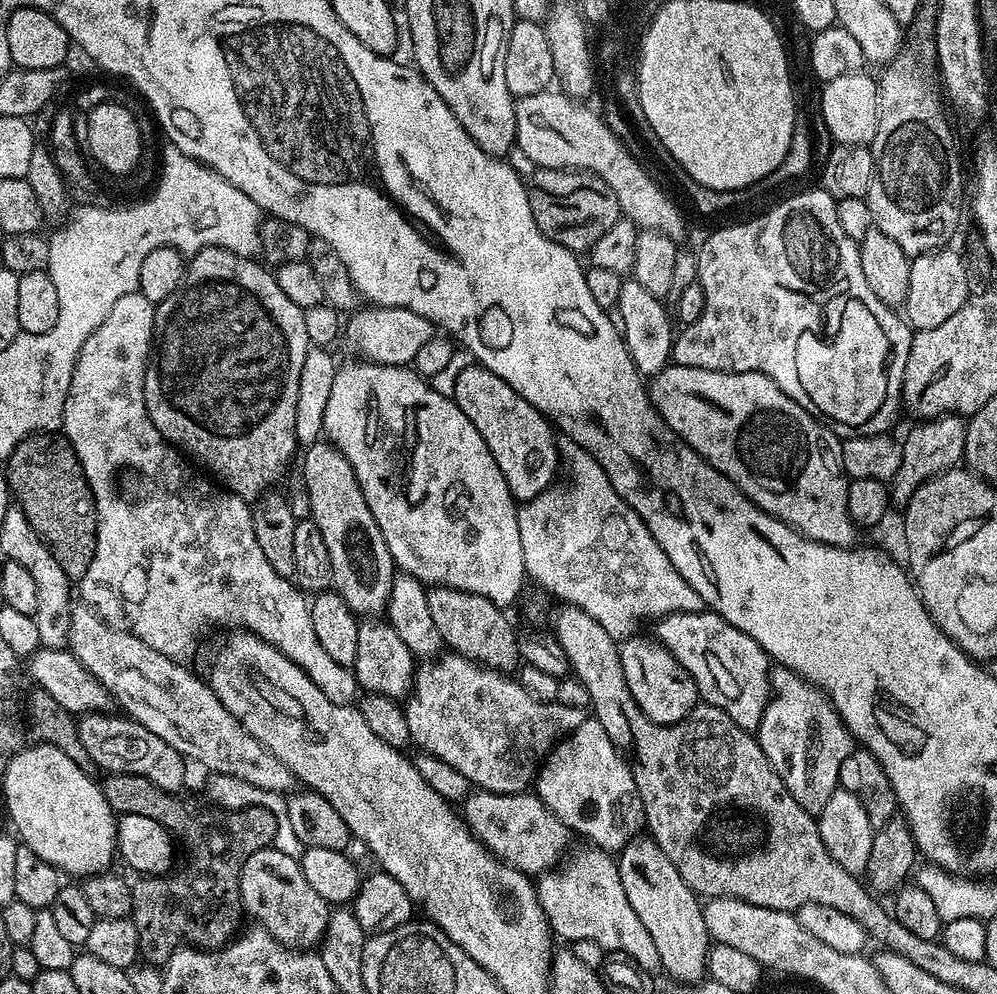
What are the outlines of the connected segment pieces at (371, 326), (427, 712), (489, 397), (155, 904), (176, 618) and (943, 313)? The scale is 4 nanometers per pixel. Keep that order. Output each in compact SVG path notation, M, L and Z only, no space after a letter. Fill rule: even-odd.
M364 306L347 317L342 328L342 344L345 344L356 355L353 357L359 358L361 361L369 364L385 364L386 366L398 367L400 365L411 365L414 354L418 354L418 349L425 342L430 342L432 335L434 335L432 323L426 318L422 318L422 314L414 314L414 310Z
M441 654L417 667L412 691L404 704L404 713L410 726L412 744L420 747L421 753L440 758L466 777L469 785L494 794L529 791L544 757L561 738L569 736L586 719L583 708L538 702L522 690L519 679L495 672L493 668L484 668L473 660L455 654Z
M480 362L466 366L466 370L458 375L451 398L486 442L506 478L506 485L510 486L513 500L532 500L557 479L556 471L561 471L562 461L553 425L547 416L541 414L525 396L515 392L491 367Z
M117 772L115 774L108 774L103 777L102 787L104 790L104 797L109 806L112 807L112 811L117 814L142 814L143 816L149 816L154 818L162 826L166 826L169 832L181 845L188 844L188 872L179 872L179 870L173 871L171 874L165 874L162 876L146 876L137 879L132 884L132 914L131 920L134 922L134 926L138 930L138 946L140 947L140 956L143 959L148 959L150 963L157 964L157 966L163 966L168 963L168 959L179 949L185 946L191 946L193 948L199 948L201 950L219 950L229 943L237 935L238 929L241 927L240 916L242 917L242 905L240 902L240 875L242 874L242 866L246 862L246 858L250 858L250 854L254 854L258 850L269 847L272 844L272 839L276 833L276 823L274 822L274 814L270 814L270 810L262 810L262 806L250 806L249 808L234 808L231 810L225 810L223 808L217 808L215 806L203 808L200 804L195 804L192 800L183 800L183 795L167 792L158 787L157 784L151 784L144 776L135 776L134 774L122 774Z
M138 290L118 298L110 314L106 314L106 322L102 322L102 326L98 326L98 330L94 330L94 334L86 338L74 366L70 390L64 403L62 432L68 437L68 441L72 443L82 462L84 477L88 479L90 499L96 505L96 546L91 549L92 561L89 562L84 577L78 580L79 599L95 608L97 614L108 621L112 627L133 632L139 640L146 642L146 646L154 646L158 654L166 654L166 658L181 662L188 662L188 659L195 654L196 643L199 642L200 635L207 630L208 624L229 624L227 626L229 629L247 630L256 636L261 636L270 646L286 654L286 658L290 658L290 662L300 667L308 675L310 682L314 682L314 686L318 686L318 690L322 690L322 694L330 698L330 702L351 705L358 696L356 677L353 676L351 668L342 667L338 662L334 662L334 658L330 658L330 654L326 654L326 650L322 650L318 637L314 635L314 622L310 622L310 604L305 593L301 592L289 577L278 574L274 566L266 562L266 557L258 547L258 538L254 538L254 522L249 501L236 496L219 483L213 482L207 475L197 471L177 449L165 440L164 435L154 426L154 422L150 422L150 414L146 410L144 401L144 375L148 369L148 357L154 343L152 327L155 325L156 305L150 302L150 298L146 298Z
M949 246L911 257L910 286L906 289L902 312L913 329L930 330L934 326L942 326L950 314L958 314L960 307L968 301L968 268L954 249Z

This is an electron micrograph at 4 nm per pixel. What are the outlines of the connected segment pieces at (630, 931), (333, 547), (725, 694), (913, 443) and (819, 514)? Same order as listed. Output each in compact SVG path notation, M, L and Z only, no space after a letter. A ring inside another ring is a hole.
M584 847L588 848L580 848L576 853L573 851L563 863L535 881L536 893L549 928L564 942L598 942L598 946L605 950L625 952L643 972L659 973L660 959L658 949L654 947L654 938L650 938L650 930L646 930L638 914L634 914L626 898L626 890L622 890L616 860L603 848Z
M321 438L315 444L307 445L304 452L304 492L308 495L310 519L322 530L322 538L326 541L326 550L330 553L330 570L332 571L332 588L350 606L350 610L360 618L376 618L387 609L392 580L398 569L392 563L392 555L386 546L386 538L382 538L382 530L378 522L374 522L374 514L370 514L370 506L362 494L362 486L358 486L358 478L354 474L354 466L346 462L337 448L327 439Z
M711 610L675 612L659 617L655 624L655 639L692 675L699 699L722 709L739 728L755 733L760 727L770 695L770 658L762 650L762 646L758 646L758 642L754 642L750 634L742 634L738 626L730 626L730 622L726 622L717 612Z
M936 416L932 420L926 420L915 425L908 432L908 437L902 440L902 466L898 466L898 474L890 481L890 496L900 506L907 505L908 499L927 480L932 480L938 474L948 472L957 467L963 461L964 447L966 446L967 423L961 417Z
M669 363L668 367L663 368L657 376L651 377L647 381L646 387L648 389L648 396L652 400L652 407L658 410L658 414L664 419L666 426L670 426L670 430L674 430L674 434L678 434L678 438L682 438L682 442L689 444L706 463L714 466L714 470L718 470L718 474L726 477L744 497L754 501L756 507L761 508L763 512L769 512L774 518L786 522L794 531L803 534L807 540L822 542L830 546L838 546L839 548L851 548L857 543L856 535L858 535L858 529L848 513L848 486L850 478L846 475L842 466L841 437L835 436L828 428L821 428L820 423L816 421L816 417L811 416L806 410L802 410L802 406L798 406L798 402L794 402L786 394L782 394L782 390L769 376L764 376L760 372L698 370L690 366Z

